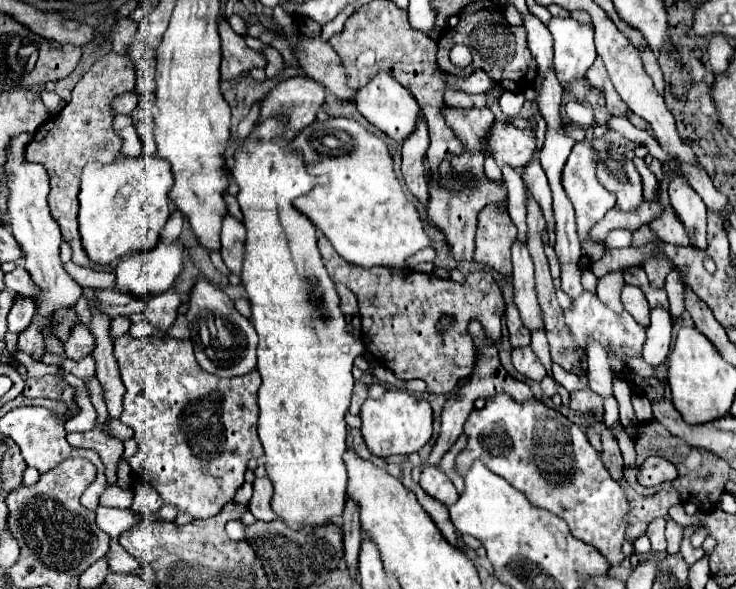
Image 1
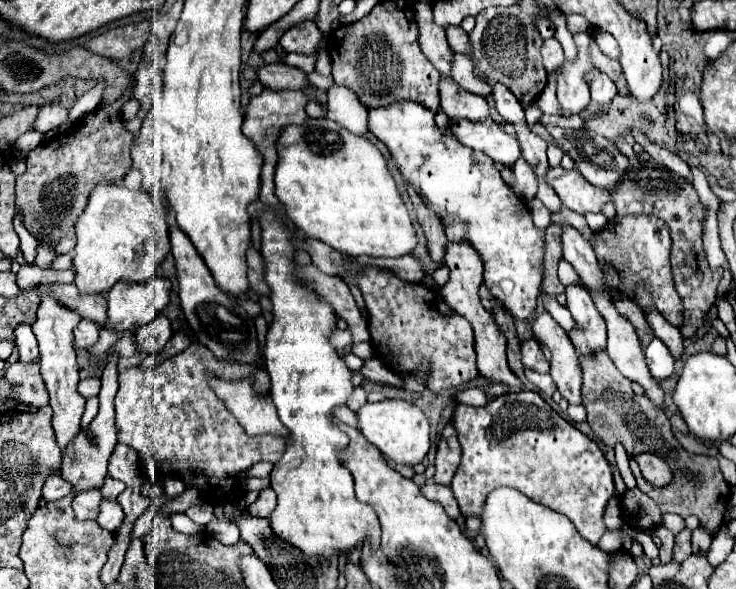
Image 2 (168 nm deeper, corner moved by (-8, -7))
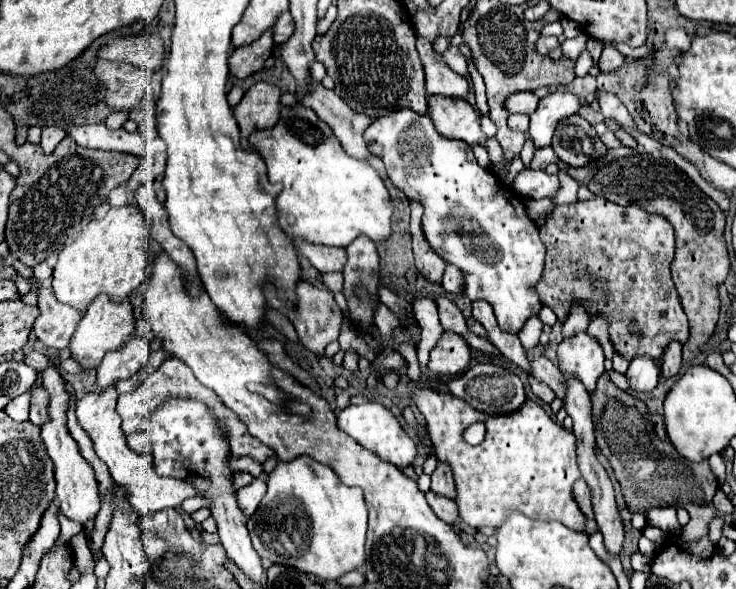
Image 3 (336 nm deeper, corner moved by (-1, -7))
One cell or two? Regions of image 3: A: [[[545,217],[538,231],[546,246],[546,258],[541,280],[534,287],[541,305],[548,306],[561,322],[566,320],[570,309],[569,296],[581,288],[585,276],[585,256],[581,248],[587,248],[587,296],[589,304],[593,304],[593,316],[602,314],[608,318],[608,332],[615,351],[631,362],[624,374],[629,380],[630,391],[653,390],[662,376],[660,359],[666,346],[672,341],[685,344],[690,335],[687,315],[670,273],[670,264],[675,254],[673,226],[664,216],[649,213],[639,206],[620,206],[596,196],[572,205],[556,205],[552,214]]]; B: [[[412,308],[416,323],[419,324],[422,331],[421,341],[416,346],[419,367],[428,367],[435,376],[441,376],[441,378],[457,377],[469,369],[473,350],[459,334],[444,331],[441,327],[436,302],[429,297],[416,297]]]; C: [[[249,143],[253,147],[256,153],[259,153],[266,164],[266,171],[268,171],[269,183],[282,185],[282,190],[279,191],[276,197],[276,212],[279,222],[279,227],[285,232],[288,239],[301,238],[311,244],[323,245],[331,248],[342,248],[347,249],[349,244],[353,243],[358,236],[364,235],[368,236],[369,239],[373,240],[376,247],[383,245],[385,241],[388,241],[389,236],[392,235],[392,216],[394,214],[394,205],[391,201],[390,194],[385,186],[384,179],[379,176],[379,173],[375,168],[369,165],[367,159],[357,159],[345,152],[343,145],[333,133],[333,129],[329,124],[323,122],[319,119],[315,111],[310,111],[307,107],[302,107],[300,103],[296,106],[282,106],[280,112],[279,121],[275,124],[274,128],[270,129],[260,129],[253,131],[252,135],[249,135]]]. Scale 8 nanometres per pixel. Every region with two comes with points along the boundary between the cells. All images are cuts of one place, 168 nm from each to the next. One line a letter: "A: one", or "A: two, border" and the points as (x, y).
A: two, border (659, 359), (651, 354), (642, 353), (630, 361)
B: two, border (444, 331), (429, 351), (428, 366)
C: one

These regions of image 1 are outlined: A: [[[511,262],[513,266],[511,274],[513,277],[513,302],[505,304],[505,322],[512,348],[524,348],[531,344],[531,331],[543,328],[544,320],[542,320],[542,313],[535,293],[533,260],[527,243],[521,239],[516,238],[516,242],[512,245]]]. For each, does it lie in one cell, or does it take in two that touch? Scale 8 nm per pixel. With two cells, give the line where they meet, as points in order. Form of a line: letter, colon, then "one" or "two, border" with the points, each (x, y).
A: two, border (513, 301), (523, 324), (531, 330)

